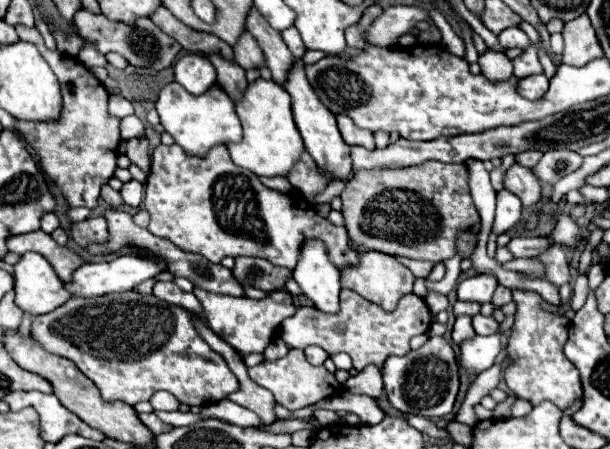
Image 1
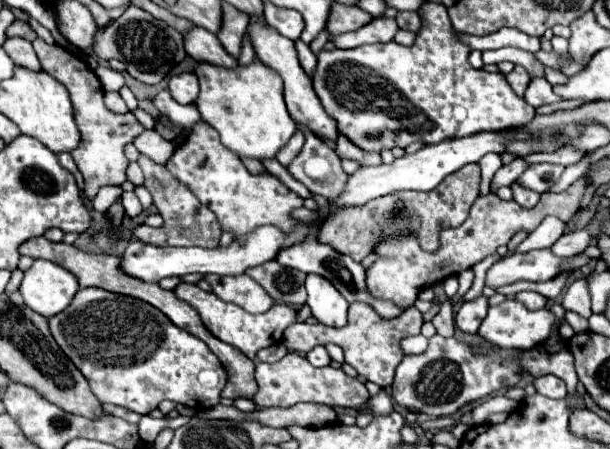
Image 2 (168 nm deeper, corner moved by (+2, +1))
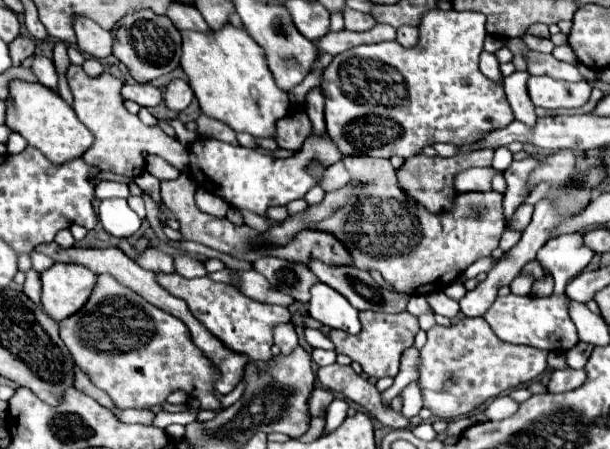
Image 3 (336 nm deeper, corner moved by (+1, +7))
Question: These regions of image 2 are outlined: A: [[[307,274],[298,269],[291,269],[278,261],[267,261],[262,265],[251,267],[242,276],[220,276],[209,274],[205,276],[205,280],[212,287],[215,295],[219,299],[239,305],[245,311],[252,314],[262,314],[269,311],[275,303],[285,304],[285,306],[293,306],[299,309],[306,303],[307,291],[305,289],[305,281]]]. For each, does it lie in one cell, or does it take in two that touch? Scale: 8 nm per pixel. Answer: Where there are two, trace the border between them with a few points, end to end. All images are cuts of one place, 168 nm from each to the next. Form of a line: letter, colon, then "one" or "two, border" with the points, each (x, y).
A: two, border (245, 274), (255, 280), (275, 302)

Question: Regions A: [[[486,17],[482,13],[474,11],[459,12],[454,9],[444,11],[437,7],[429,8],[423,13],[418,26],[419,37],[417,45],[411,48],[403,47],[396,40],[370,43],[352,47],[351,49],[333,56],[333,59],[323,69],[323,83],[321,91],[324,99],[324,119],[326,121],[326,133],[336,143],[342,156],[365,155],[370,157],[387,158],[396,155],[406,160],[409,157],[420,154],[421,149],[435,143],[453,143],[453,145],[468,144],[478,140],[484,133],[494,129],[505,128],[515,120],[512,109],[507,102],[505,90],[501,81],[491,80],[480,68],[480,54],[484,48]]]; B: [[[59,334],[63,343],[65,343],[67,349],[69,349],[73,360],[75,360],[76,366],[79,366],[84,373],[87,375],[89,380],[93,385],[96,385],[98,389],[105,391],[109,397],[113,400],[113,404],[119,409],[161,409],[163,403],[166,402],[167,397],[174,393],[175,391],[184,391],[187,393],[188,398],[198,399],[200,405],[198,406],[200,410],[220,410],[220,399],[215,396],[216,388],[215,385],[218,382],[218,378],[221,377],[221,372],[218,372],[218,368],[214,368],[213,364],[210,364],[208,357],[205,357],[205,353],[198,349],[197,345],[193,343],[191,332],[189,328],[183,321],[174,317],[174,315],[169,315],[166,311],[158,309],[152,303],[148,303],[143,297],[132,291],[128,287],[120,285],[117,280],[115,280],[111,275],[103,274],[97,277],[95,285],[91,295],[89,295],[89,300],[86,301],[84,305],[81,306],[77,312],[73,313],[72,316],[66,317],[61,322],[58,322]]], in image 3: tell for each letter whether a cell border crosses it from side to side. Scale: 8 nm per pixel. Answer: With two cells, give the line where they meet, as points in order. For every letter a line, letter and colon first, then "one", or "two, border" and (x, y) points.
A: one
B: one

